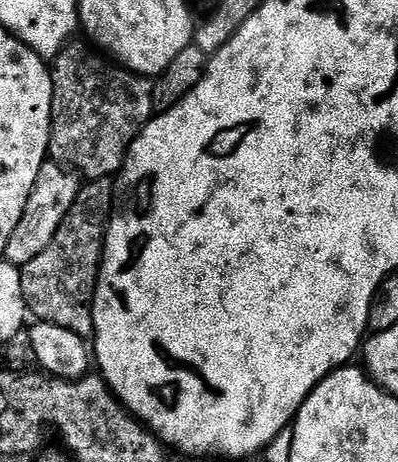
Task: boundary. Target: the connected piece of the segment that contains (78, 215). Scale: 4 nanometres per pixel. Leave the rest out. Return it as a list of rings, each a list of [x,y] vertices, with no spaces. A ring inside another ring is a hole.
[[[108,178],[87,181],[76,196],[76,204],[68,208],[64,224],[56,228],[52,244],[21,267],[27,311],[37,321],[68,328],[68,332],[76,332],[76,336],[87,340],[94,336],[94,293],[98,287],[98,273],[102,271],[106,230],[115,211],[114,187],[115,183]]]

